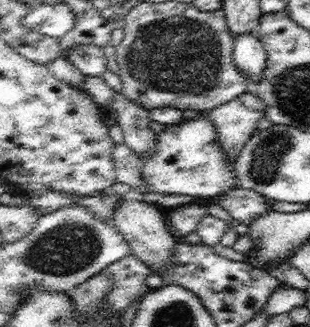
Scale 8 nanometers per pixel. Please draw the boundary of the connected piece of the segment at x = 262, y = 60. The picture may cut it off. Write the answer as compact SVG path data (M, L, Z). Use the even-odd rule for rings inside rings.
M254 33L236 36L235 60L247 75L259 84L265 78L268 67L269 53L260 36Z

